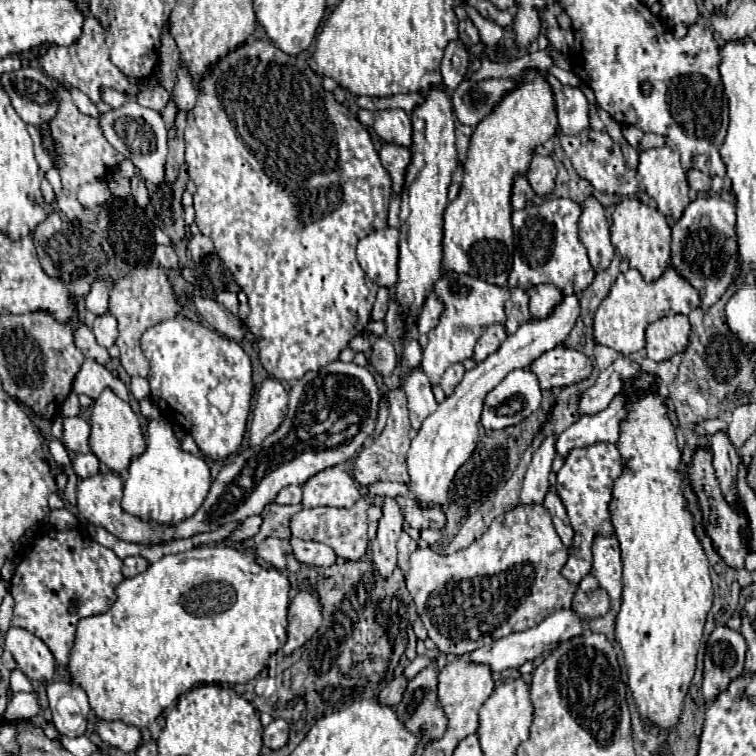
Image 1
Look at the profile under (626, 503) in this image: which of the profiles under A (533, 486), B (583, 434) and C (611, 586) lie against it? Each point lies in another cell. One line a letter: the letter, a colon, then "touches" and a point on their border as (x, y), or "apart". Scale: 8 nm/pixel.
A: apart
B: touches (623, 417)
C: touches (620, 561)

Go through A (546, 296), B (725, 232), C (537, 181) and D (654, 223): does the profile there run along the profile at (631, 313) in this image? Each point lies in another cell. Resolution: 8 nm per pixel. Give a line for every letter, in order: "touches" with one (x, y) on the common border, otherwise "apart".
A: apart
B: touches (689, 283)
C: apart
D: touches (653, 279)

